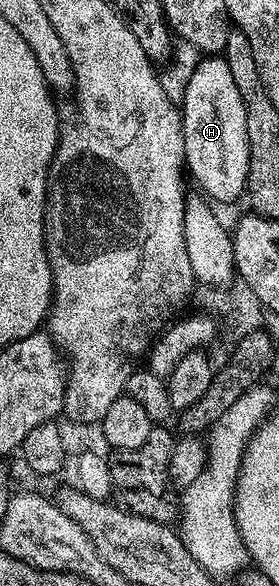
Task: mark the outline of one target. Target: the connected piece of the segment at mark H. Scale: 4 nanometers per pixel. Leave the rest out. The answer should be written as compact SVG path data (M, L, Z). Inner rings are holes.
M204 56L201 57L199 64L194 68L194 74L190 76L190 84L186 84L186 96L182 103L182 117L184 120L184 161L187 173L197 182L199 189L213 203L232 202L236 197L245 193L248 184L248 169L250 168L250 140L246 136L246 108L242 104L242 95L239 94L237 86L234 85L234 76L230 76L230 68L226 64L223 56Z

